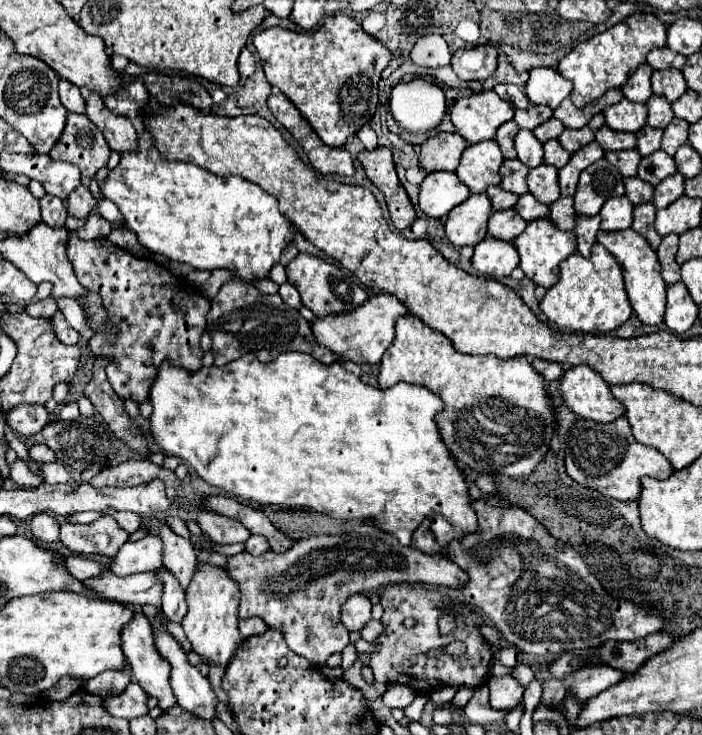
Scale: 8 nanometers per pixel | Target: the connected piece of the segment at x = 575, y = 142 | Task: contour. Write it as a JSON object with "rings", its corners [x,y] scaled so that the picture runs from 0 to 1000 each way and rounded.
{"rings":[[[849,155],[849,158],[846,158],[832,174],[826,174],[826,177],[806,174],[806,177],[798,182],[795,193],[801,196],[803,204],[809,204],[812,210],[818,210],[821,204],[826,204],[829,199],[835,199],[838,193],[846,190],[846,182],[849,182],[849,177],[852,177],[855,171],[860,171],[860,158],[858,158],[858,155]]]}

